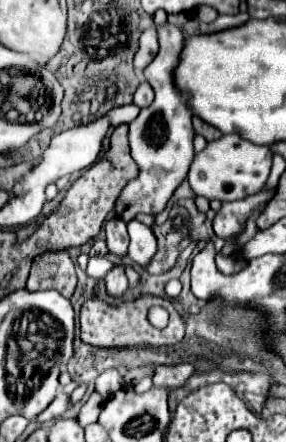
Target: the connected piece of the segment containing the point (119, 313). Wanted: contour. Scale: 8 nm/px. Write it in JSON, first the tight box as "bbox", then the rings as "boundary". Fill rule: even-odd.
{"bbox":[81,295,183,347],"boundary":[[[141,295],[145,299],[137,299],[131,303],[121,303],[117,307],[101,303],[99,299],[89,299],[81,309],[81,339],[85,343],[91,343],[95,347],[127,347],[127,345],[173,345],[183,339],[183,319],[173,307],[171,301],[155,297],[155,295]],[[153,305],[161,305],[169,311],[169,325],[165,329],[155,329],[151,323],[147,323],[147,311]]]}

